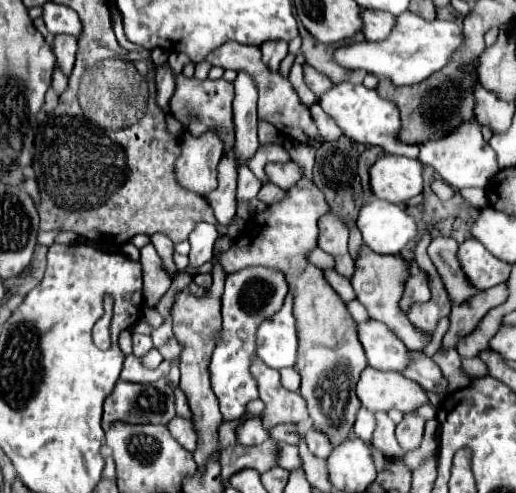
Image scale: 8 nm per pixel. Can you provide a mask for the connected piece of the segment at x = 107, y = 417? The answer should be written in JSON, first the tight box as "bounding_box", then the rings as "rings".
{"bounding_box":[102,359,180,429],"rings":[[[178,359],[172,361],[172,369],[166,377],[148,383],[148,385],[134,385],[126,381],[118,381],[110,397],[104,401],[104,415],[102,415],[102,427],[108,429],[114,421],[126,421],[126,423],[162,423],[168,425],[174,413],[174,389],[178,387],[180,371],[178,371]]]}

